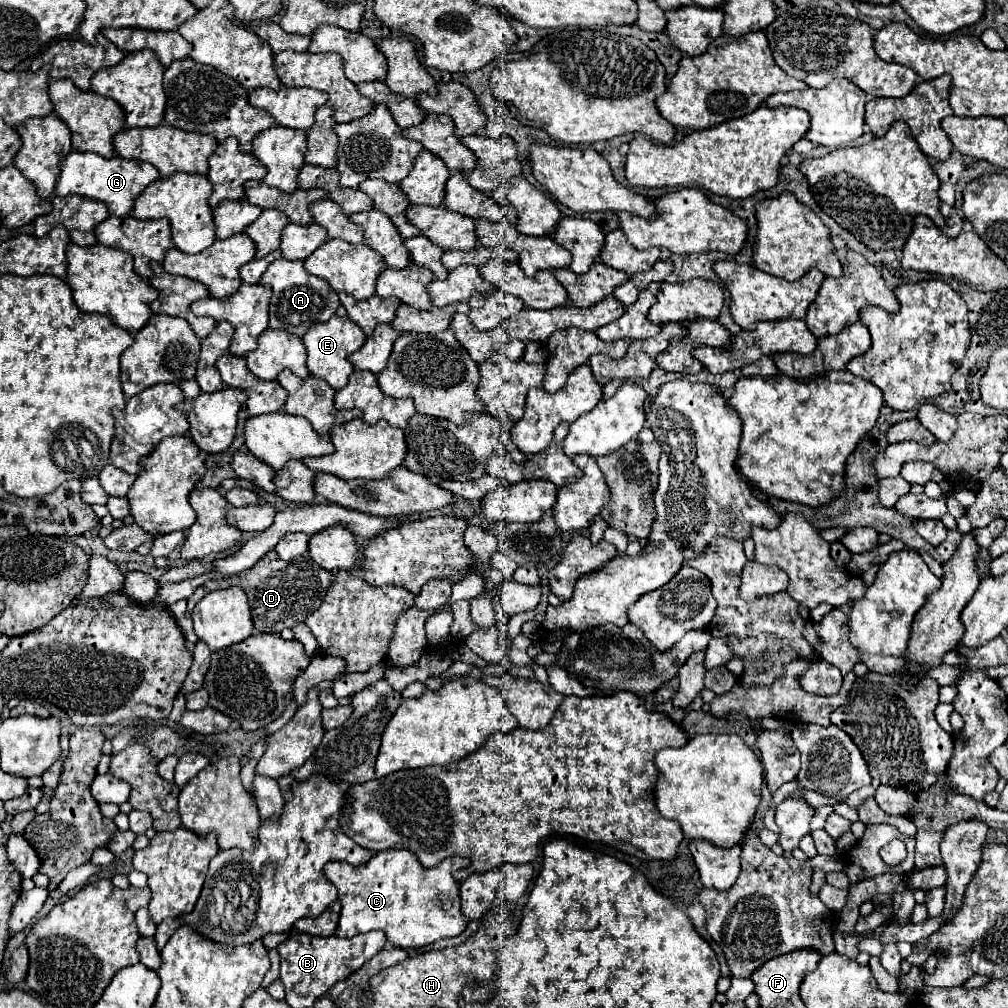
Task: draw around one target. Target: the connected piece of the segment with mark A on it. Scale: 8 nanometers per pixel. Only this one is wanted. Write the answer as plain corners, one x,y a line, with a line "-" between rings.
279,258
279,260
271,262
259,282
271,286
271,290
273,290
271,304
269,304
269,328
287,330
291,334
303,336
303,334
307,334
307,330
311,326
315,326
319,322
327,322
335,314
335,310
341,306
339,298
331,290
331,286
323,278
309,274
305,270
303,262
299,262
299,260
289,262
285,258

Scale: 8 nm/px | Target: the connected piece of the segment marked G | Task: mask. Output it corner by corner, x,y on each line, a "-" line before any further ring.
71,152
63,162
61,162
61,174
57,178
55,194
57,196
83,196
83,198
93,198
101,200
107,204
109,214
113,216
129,216
133,212
135,200
141,196
141,192
155,182
159,172
147,164
147,162
135,162
135,160
125,160
125,158
101,158
99,154
93,152

